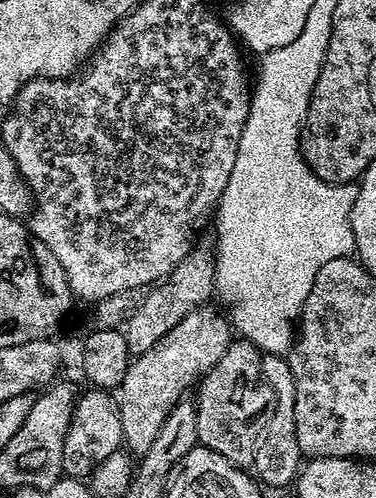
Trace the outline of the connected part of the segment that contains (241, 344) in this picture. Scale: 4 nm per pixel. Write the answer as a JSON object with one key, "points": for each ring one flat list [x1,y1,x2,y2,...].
{"points":[[243,338,233,339,222,358,205,373,198,386,200,394,194,398,199,443,222,454,234,467,245,470,252,468,256,447,276,409,276,395,264,380,261,359,256,345]]}

